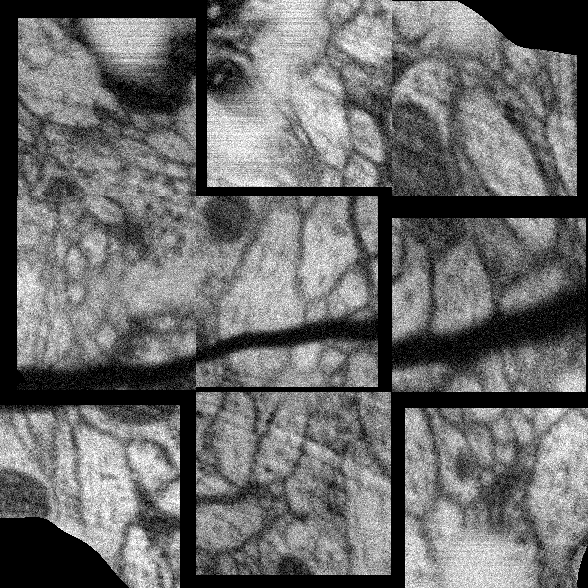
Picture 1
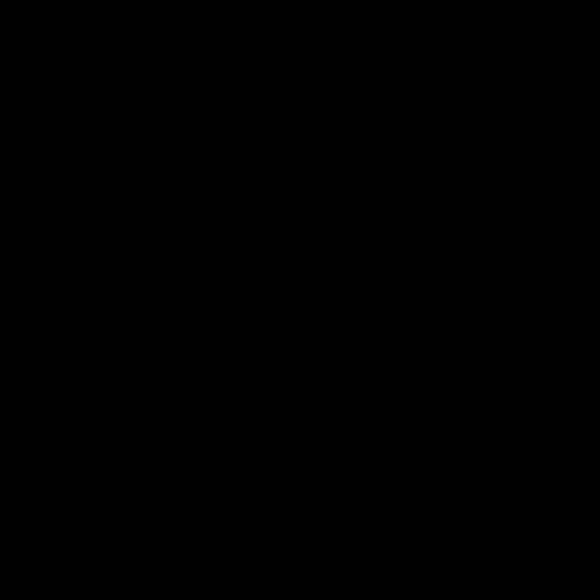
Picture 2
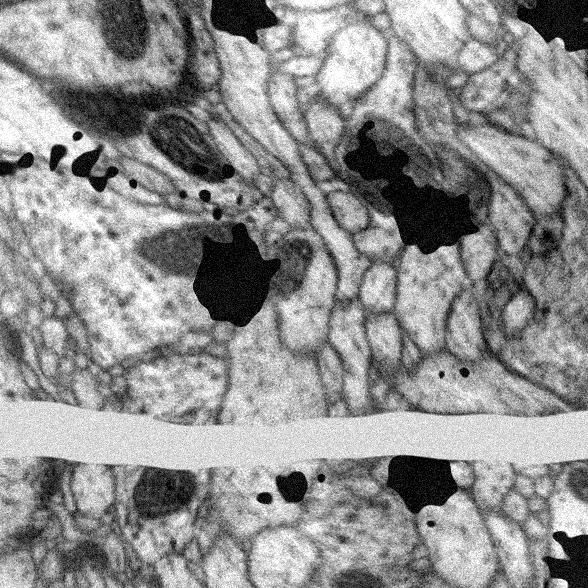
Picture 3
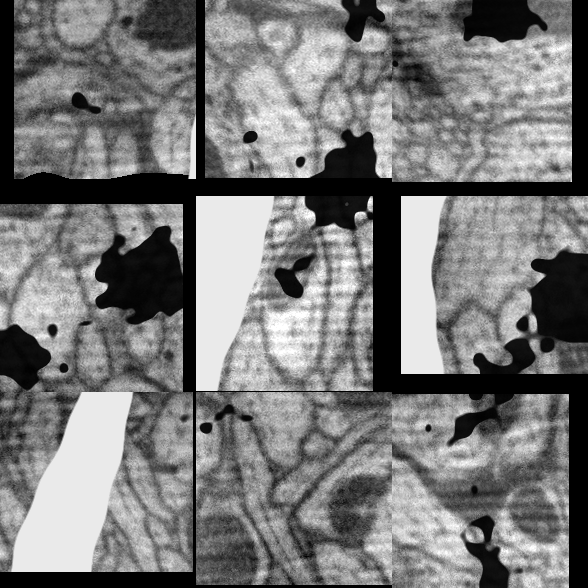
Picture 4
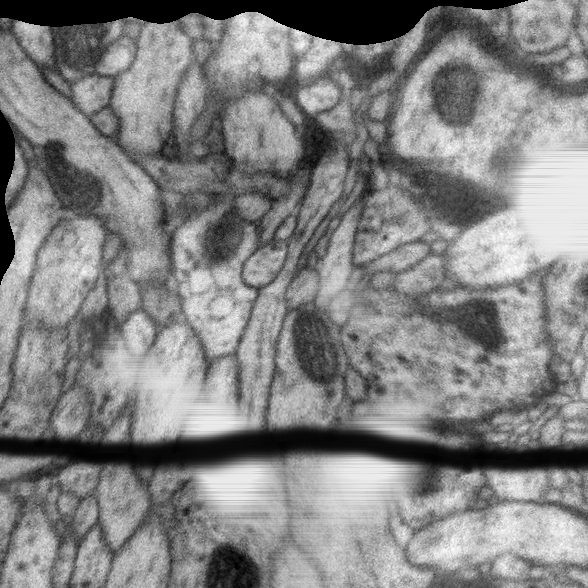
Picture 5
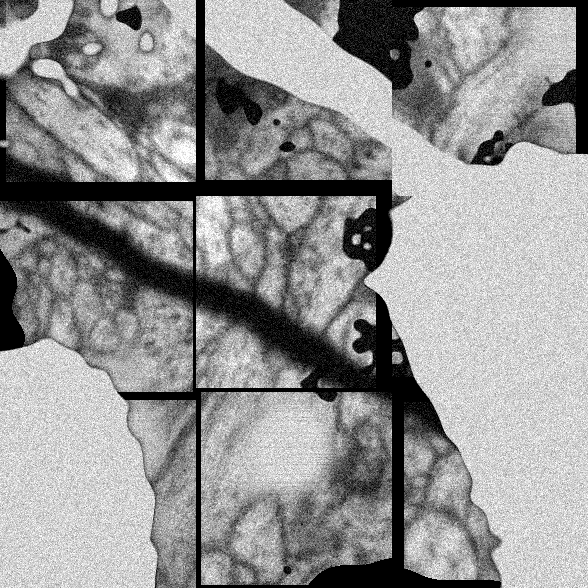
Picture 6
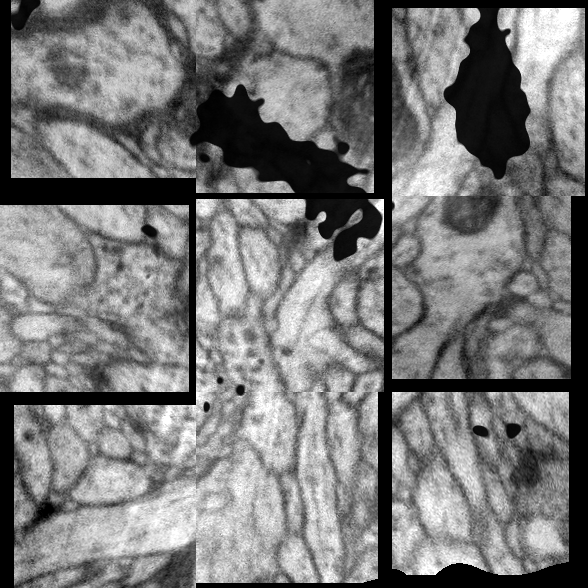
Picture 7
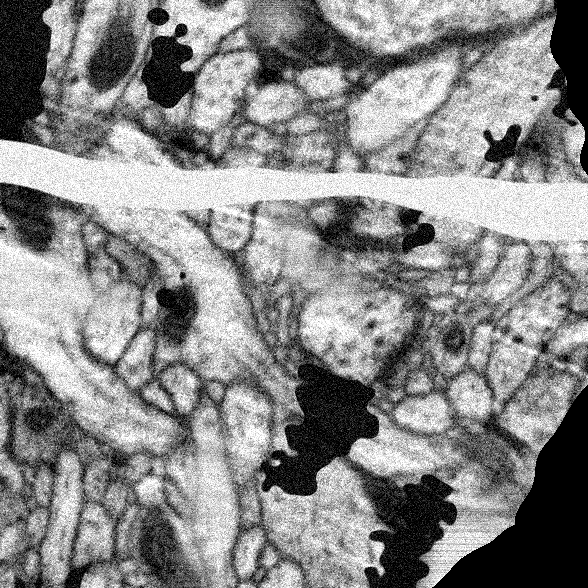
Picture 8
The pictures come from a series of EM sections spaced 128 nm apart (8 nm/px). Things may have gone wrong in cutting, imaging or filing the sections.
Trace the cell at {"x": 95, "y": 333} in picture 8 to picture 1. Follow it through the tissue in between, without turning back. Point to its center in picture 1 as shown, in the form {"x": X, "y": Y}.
{"x": 464, "y": 298}

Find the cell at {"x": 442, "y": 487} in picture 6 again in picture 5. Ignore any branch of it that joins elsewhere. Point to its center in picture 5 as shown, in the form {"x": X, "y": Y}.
{"x": 125, "y": 509}

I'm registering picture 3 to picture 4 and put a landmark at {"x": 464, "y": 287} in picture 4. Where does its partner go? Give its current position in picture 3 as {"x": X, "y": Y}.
{"x": 215, "y": 542}

